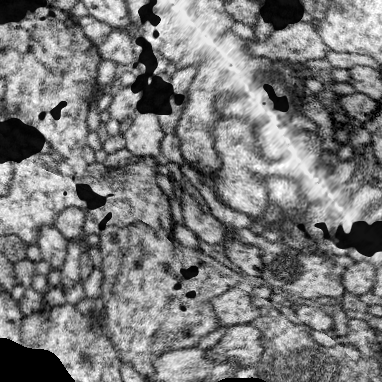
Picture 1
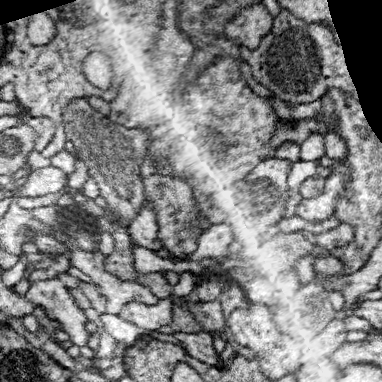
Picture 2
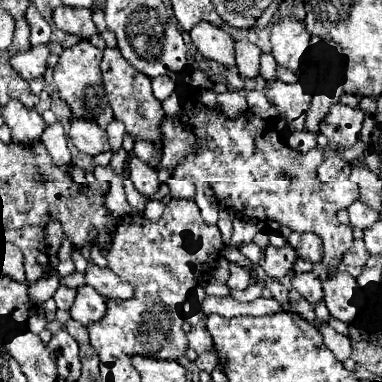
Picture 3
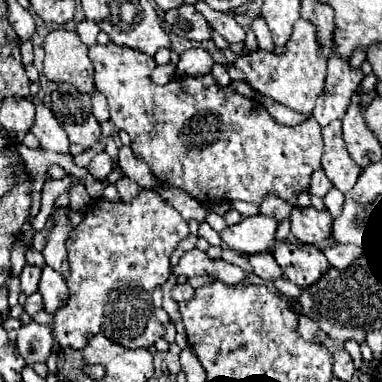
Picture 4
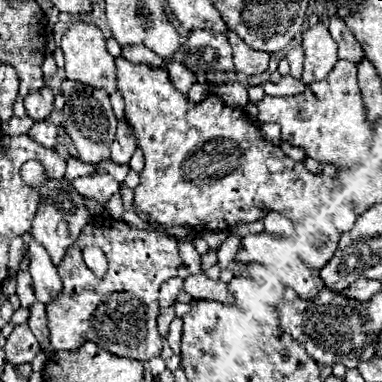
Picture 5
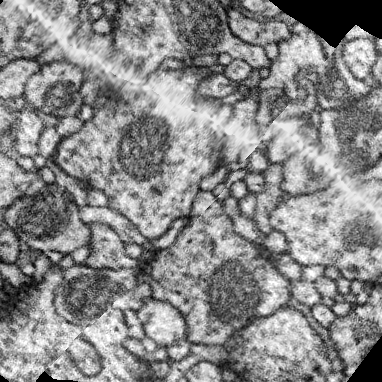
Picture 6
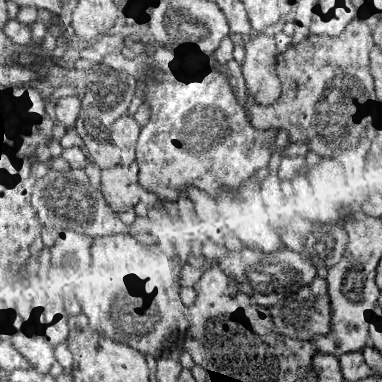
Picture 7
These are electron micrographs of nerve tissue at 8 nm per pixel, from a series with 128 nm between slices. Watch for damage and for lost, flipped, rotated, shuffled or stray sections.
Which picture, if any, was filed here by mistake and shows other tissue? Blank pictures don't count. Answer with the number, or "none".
2

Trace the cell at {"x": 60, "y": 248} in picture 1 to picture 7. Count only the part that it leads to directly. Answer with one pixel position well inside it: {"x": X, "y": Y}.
{"x": 71, "y": 255}

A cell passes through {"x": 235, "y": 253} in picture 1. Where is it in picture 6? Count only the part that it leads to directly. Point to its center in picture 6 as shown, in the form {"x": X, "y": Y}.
{"x": 50, "y": 221}

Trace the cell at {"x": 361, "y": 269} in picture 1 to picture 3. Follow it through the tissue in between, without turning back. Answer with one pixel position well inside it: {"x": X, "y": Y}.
{"x": 76, "y": 22}

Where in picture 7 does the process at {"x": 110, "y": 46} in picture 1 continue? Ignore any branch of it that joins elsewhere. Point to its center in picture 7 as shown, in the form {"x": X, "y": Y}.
{"x": 267, "y": 279}

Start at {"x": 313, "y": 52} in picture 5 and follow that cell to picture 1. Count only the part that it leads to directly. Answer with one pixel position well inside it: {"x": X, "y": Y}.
{"x": 369, "y": 80}

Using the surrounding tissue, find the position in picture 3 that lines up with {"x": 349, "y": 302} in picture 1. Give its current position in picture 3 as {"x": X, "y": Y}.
{"x": 55, "y": 35}

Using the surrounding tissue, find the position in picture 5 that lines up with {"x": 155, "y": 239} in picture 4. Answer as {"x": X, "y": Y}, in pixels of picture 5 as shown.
{"x": 159, "y": 263}

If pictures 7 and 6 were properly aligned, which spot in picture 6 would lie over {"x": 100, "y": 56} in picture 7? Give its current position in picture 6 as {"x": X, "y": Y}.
{"x": 22, "y": 193}

